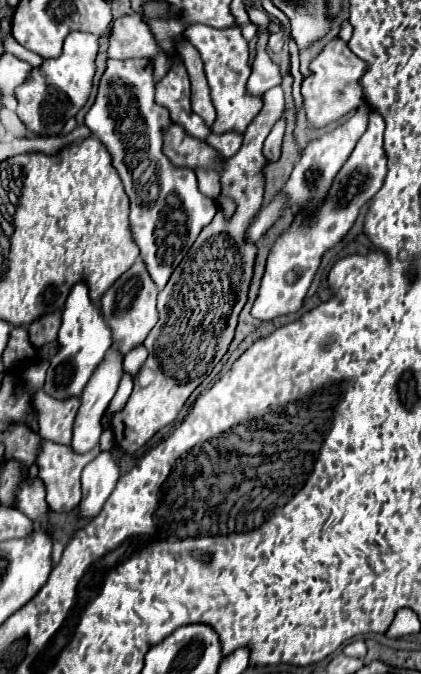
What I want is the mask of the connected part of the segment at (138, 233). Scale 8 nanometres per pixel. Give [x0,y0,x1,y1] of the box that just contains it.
[85,60,217,290]

